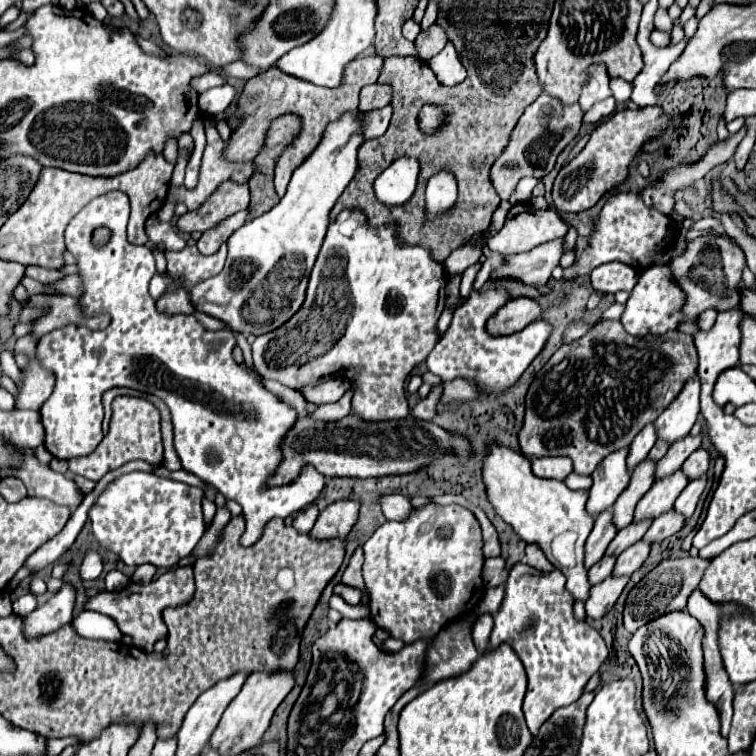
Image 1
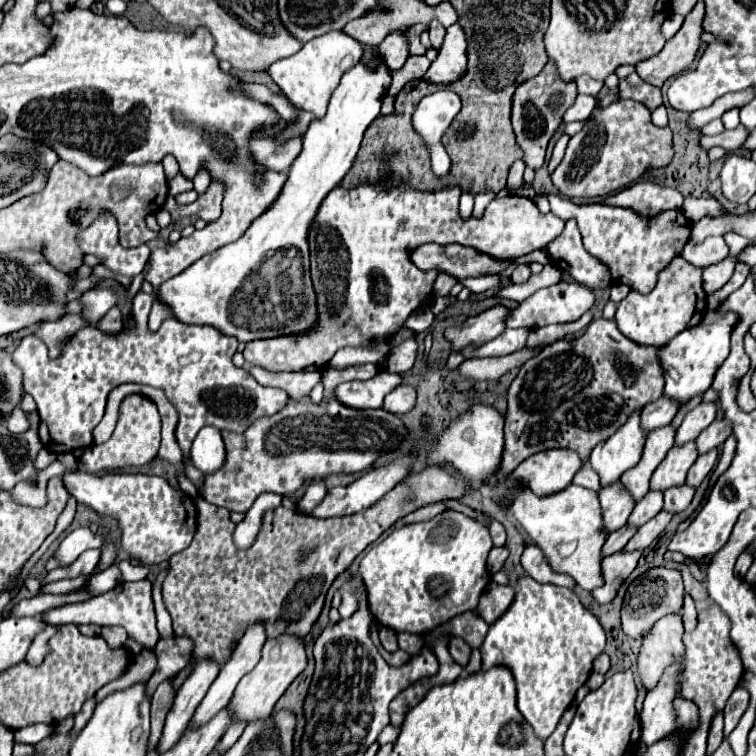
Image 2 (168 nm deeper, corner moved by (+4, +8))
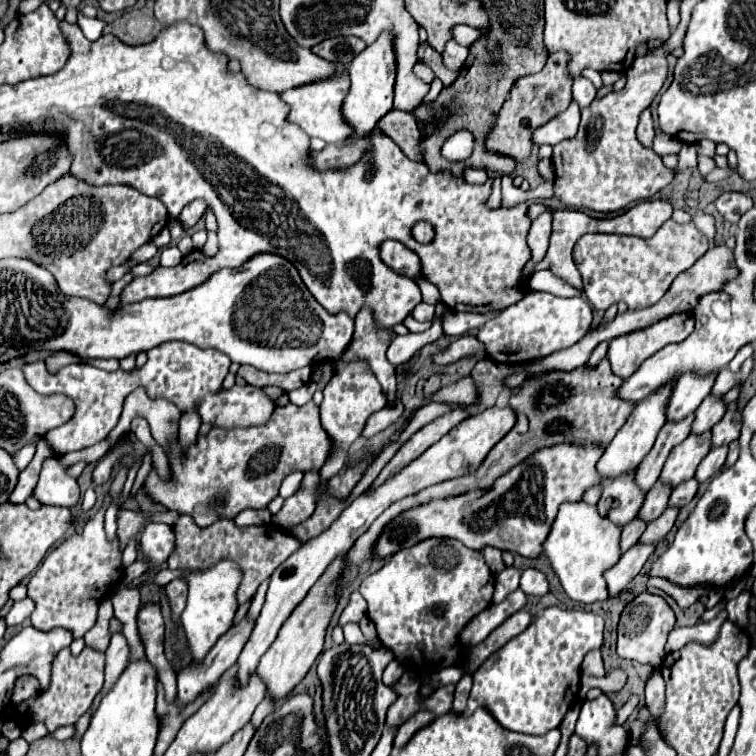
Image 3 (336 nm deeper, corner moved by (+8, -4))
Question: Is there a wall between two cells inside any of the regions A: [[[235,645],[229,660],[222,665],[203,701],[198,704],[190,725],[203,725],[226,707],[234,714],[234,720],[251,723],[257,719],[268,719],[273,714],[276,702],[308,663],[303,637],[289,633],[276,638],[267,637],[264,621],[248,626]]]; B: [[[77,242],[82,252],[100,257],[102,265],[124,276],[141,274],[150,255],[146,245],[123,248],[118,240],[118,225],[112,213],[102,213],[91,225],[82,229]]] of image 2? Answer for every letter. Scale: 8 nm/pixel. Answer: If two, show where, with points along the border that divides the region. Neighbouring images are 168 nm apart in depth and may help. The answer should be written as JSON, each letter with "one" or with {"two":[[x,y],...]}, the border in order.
{"A":{"two":[[268,637],[261,648],[261,655],[257,663],[238,682],[227,704],[228,706]]},"B":"one"}

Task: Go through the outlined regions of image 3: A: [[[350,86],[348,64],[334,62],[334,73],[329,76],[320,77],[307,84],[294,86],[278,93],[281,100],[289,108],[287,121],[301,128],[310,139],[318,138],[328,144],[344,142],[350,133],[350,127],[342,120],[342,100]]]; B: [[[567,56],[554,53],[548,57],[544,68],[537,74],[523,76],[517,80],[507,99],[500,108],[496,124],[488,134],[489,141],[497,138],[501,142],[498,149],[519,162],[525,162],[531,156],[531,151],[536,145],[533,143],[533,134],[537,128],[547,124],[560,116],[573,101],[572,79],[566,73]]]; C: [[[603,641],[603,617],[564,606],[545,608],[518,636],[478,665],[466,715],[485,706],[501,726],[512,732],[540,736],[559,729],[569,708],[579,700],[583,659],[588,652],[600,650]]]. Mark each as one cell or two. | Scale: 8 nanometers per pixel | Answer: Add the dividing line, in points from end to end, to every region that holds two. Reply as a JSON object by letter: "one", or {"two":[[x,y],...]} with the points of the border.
{"A":"one","B":"one","C":"one"}

